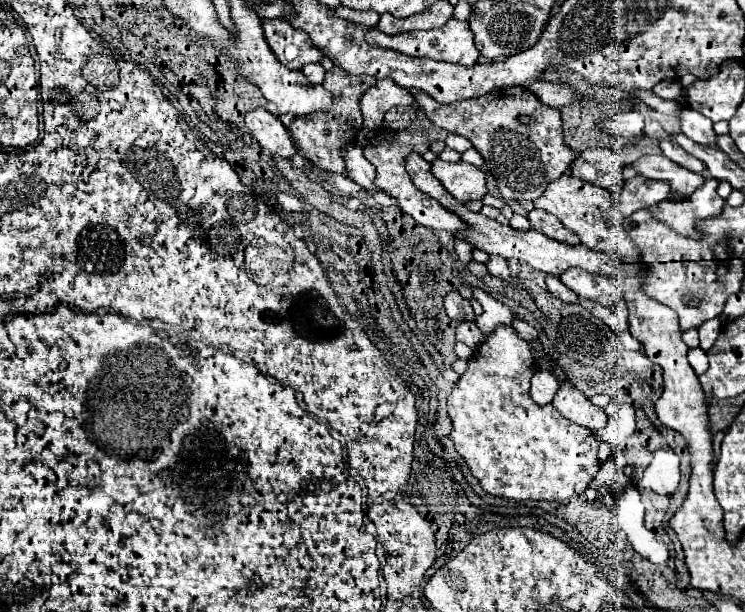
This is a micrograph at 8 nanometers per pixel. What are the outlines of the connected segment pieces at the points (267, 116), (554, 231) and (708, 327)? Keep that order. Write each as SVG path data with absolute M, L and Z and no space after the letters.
M254 110L246 116L246 126L250 134L258 140L258 144L268 150L270 154L276 154L280 158L292 158L296 154L296 146L290 138L290 132L286 126L268 110Z
M532 210L532 212L528 214L528 220L530 220L530 224L532 224L534 230L546 234L548 238L554 238L554 240L558 240L558 242L572 244L572 246L580 244L578 236L576 236L572 230L568 230L556 216L546 214L546 210Z
M712 318L712 320L708 320L706 324L702 324L702 328L698 328L698 332L700 332L700 348L702 348L704 352L708 352L708 350L714 346L720 330L722 330L720 318Z

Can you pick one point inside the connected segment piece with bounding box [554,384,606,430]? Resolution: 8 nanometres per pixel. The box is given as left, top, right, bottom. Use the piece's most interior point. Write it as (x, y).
(572, 403)

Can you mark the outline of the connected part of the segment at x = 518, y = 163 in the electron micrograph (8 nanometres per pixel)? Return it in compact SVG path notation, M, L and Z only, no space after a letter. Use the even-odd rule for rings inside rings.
M498 88L486 96L464 100L464 102L454 102L454 104L438 104L426 92L418 92L418 90L410 90L410 92L414 94L416 106L420 106L426 112L430 122L450 132L446 138L446 144L432 142L430 150L434 154L440 154L446 146L454 148L458 152L464 152L462 154L464 162L478 166L478 168L486 160L488 170L498 176L496 184L498 184L502 198L506 200L508 198L530 200L530 202L536 200L546 190L546 184L550 184L552 180L558 180L558 176L562 176L570 168L572 160L576 158L576 154L568 146L562 144L560 110L542 104L526 88ZM520 114L528 114L532 122L528 126L522 126L518 122Z

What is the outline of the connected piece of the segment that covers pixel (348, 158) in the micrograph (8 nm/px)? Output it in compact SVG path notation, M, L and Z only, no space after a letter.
M350 142L346 144L346 148L342 150L342 158L346 162L348 168L348 176L360 184L362 188L366 188L368 192L376 192L378 188L374 186L374 166L364 158L362 154L362 146L358 142Z

